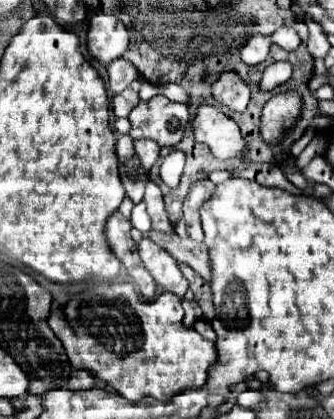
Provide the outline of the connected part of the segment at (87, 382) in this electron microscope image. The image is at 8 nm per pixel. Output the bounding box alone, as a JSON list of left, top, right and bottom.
[69,370,95,390]

